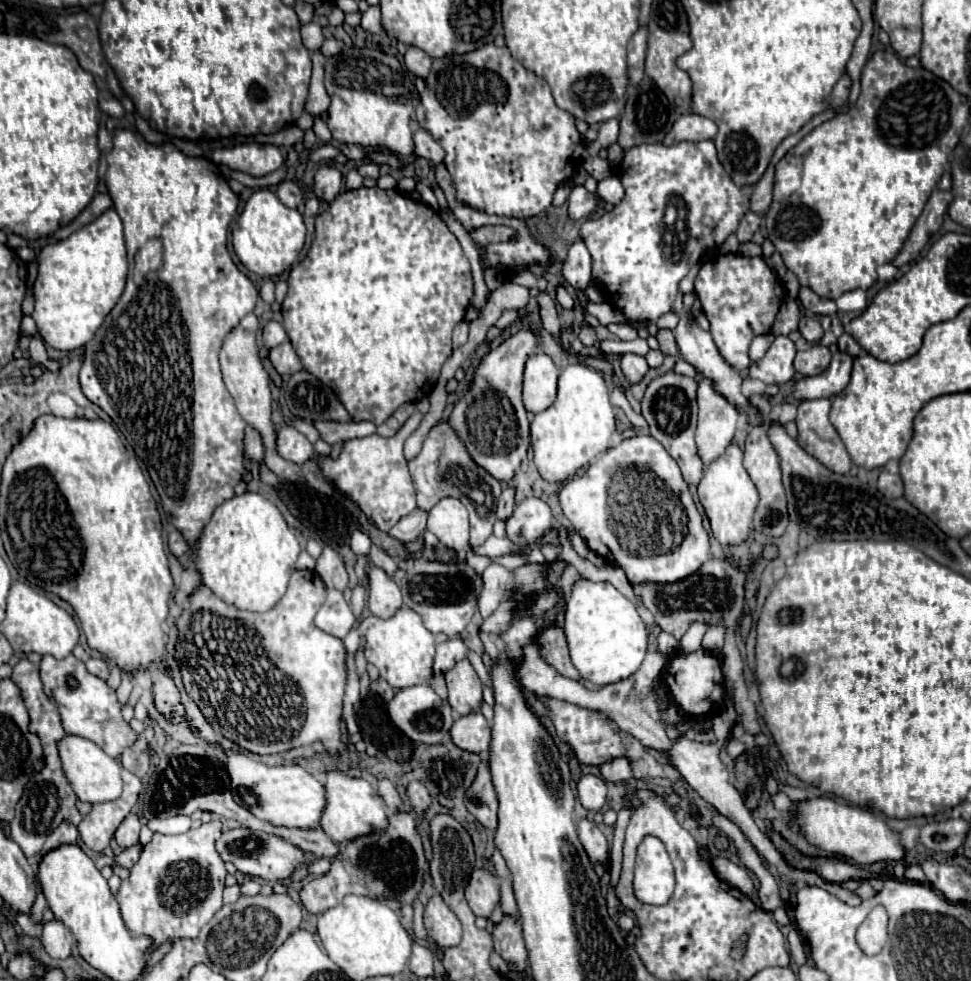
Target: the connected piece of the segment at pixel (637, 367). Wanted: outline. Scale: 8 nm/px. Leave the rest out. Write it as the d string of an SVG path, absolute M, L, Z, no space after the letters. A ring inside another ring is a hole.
M625 353L621 357L621 369L625 373L625 377L629 379L629 383L637 383L643 379L643 375L647 373L649 365L645 363L645 359L641 355L635 353Z

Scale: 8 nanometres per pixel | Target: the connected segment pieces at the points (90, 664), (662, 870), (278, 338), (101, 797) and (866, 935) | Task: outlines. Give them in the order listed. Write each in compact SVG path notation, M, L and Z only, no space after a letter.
M91 657L87 661L87 671L101 677L101 679L107 679L109 677L109 663L103 657Z
M645 837L635 861L635 897L641 903L665 905L675 889L675 875L665 845L657 837Z
M269 321L265 325L265 329L263 329L263 343L265 343L265 347L271 349L271 347L277 347L277 345L281 345L285 341L287 341L287 333L285 333L283 325L277 323L277 321Z
M65 735L65 739L57 741L57 749L59 749L59 759L63 765L65 777L69 779L69 785L73 787L75 795L81 801L103 803L103 801L113 801L121 795L123 791L121 763L105 755L105 751L101 751L101 747L97 747L93 741L79 735Z
M877 905L879 909L871 911L869 917L861 923L857 929L857 943L867 955L877 955L888 938L888 915L883 905Z

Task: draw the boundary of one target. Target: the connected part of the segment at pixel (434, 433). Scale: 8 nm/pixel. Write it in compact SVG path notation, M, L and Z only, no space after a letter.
M449 423L435 425L429 431L419 457L409 461L409 473L413 477L413 485L417 491L417 509L411 511L409 515L401 517L397 521L397 525L391 527L391 531L389 531L391 537L395 537L399 541L421 537L421 533L425 531L425 521L427 521L429 509L443 497L457 497L467 507L469 523L471 523L471 537L469 537L471 547L483 545L487 541L487 537L493 535L493 523L497 519L495 511L497 511L497 499L501 495L501 483L495 477L491 477L485 469L481 469L479 465L473 463L473 459L469 457L467 449L461 445L459 437L449 427Z

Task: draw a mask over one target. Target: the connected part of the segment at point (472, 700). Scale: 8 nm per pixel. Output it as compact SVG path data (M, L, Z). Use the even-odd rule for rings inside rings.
M469 659L459 661L453 669L445 673L449 705L457 715L467 715L471 711L479 711L483 701L483 683L479 681Z

